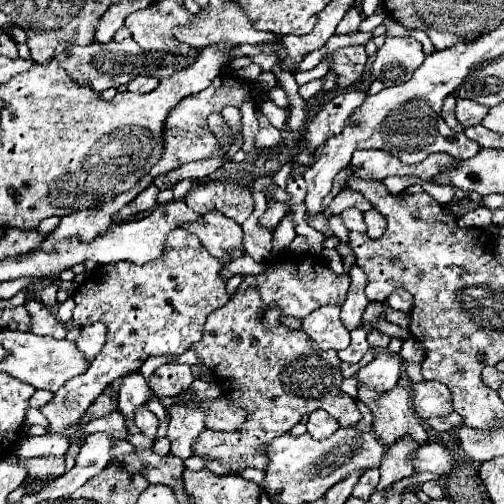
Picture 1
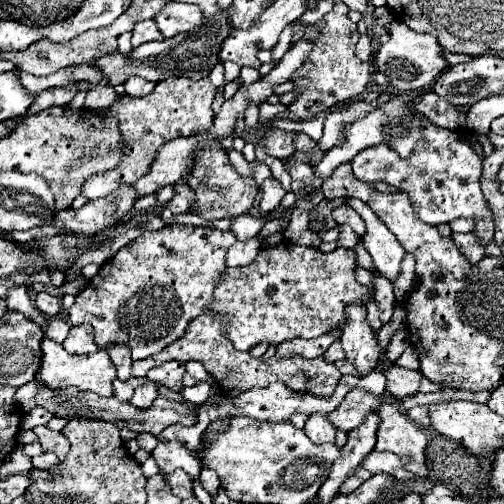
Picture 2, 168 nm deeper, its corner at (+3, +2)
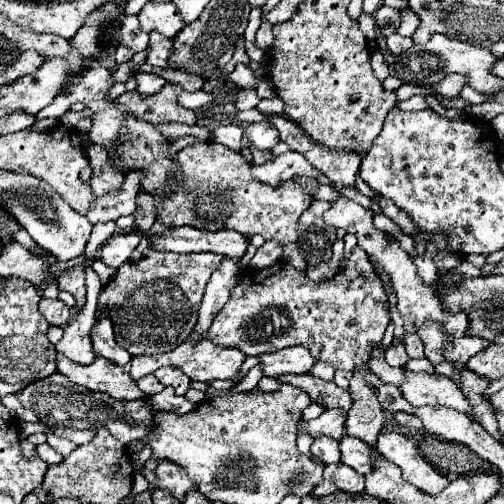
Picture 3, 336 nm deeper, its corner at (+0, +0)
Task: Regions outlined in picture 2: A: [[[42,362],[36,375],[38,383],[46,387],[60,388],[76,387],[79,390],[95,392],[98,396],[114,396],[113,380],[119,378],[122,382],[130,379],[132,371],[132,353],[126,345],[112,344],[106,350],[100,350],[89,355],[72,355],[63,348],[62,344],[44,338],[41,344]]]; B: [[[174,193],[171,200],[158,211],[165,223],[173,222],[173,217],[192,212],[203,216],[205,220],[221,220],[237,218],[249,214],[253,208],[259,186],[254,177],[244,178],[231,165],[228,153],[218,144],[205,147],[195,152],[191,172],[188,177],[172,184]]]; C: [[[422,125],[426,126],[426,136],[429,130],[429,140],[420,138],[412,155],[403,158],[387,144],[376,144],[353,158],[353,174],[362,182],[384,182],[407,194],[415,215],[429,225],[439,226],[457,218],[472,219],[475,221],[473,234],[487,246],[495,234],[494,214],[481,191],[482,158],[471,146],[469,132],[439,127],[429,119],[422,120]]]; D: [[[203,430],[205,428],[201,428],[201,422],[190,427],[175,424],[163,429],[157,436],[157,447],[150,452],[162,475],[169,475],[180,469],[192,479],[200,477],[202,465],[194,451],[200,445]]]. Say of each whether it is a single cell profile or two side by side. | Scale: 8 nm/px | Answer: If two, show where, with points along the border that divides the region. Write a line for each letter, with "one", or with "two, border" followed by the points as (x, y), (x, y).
A: two, border (106, 350), (113, 364), (118, 377)
B: two, border (185, 178), (195, 196), (195, 203), (190, 208), (191, 210)
C: one
D: one

